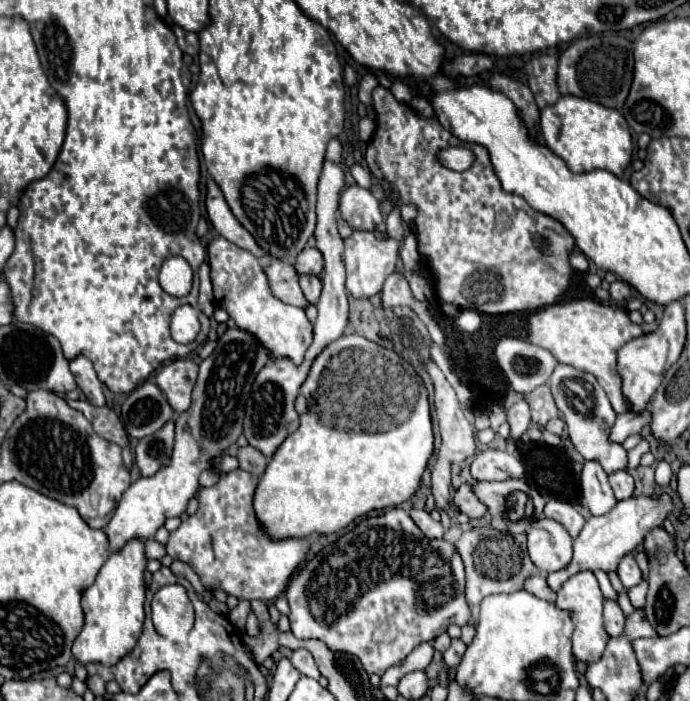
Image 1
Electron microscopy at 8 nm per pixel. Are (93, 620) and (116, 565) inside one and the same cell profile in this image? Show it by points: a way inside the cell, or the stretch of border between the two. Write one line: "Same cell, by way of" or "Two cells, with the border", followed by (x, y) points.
Same cell, by way of (107, 615)

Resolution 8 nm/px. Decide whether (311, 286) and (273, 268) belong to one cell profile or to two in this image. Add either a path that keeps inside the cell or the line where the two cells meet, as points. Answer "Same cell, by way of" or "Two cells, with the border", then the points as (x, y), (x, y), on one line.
Two cells, with the border (299, 276), (298, 279), (300, 287), (302, 288), (304, 297), (307, 299), (307, 307), (304, 308)

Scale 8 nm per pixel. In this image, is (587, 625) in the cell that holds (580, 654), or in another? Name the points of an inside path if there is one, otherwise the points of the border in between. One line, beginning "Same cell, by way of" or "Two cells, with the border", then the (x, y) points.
Same cell, by way of (586, 640)

